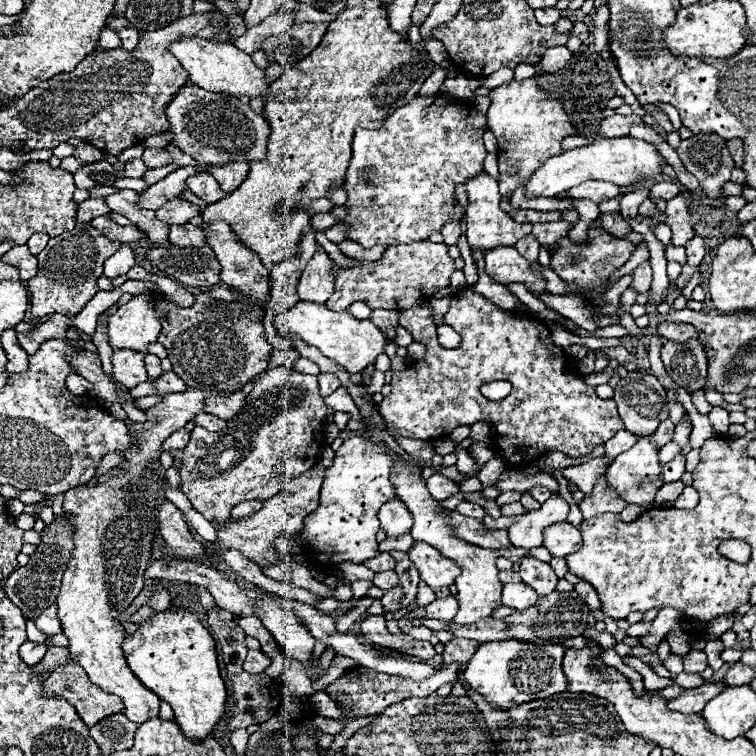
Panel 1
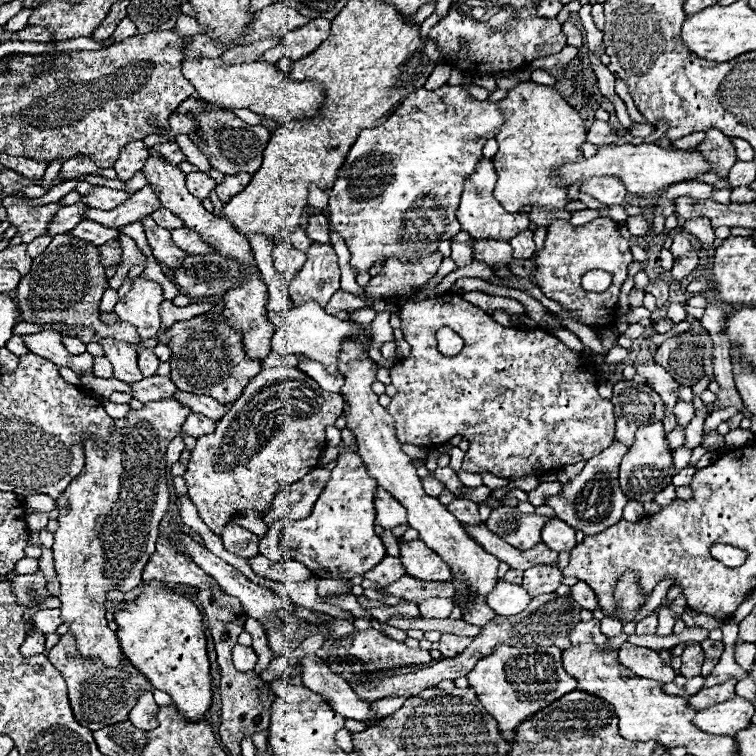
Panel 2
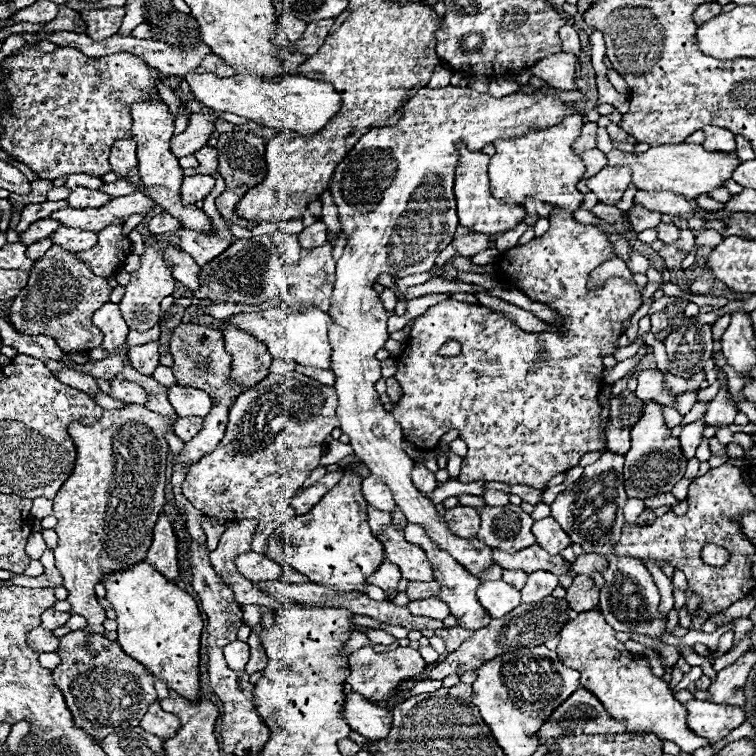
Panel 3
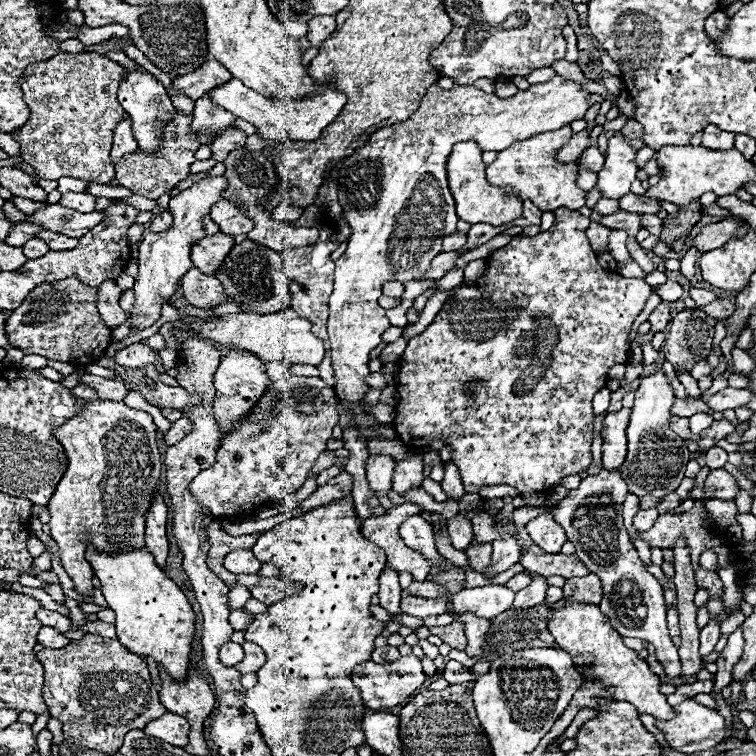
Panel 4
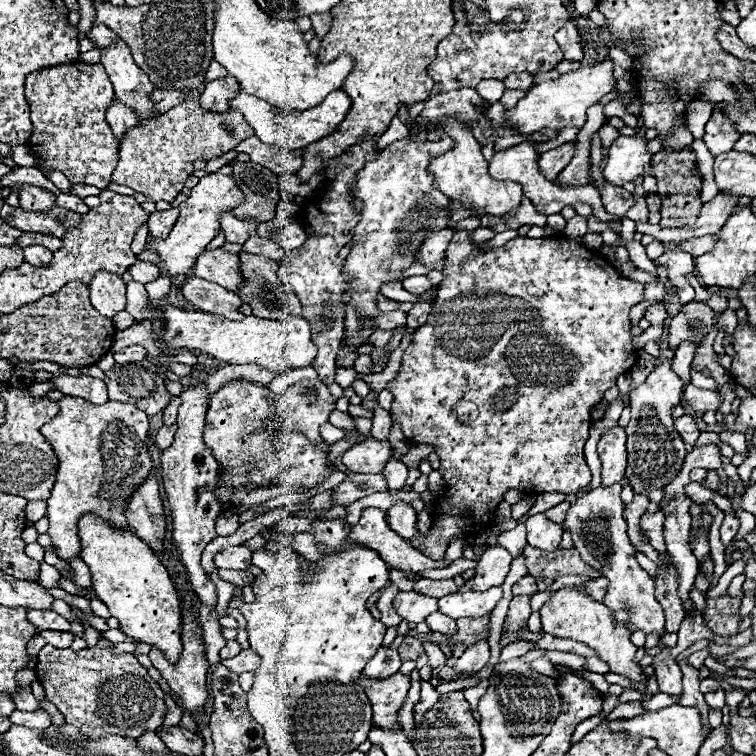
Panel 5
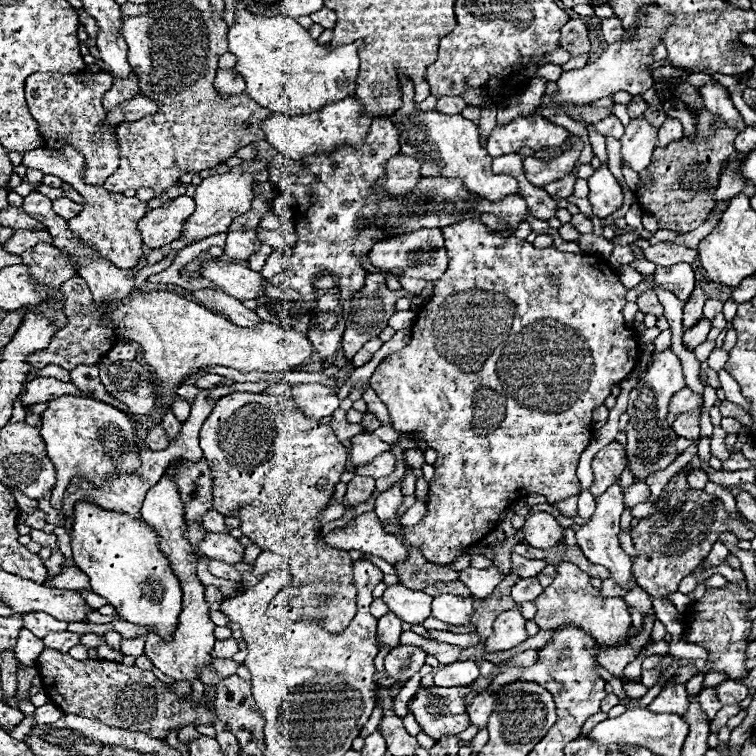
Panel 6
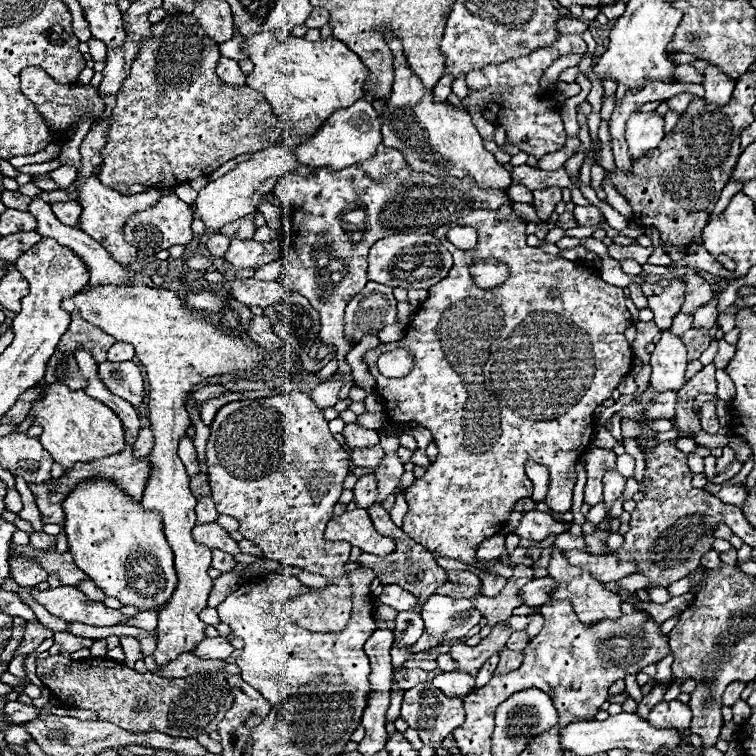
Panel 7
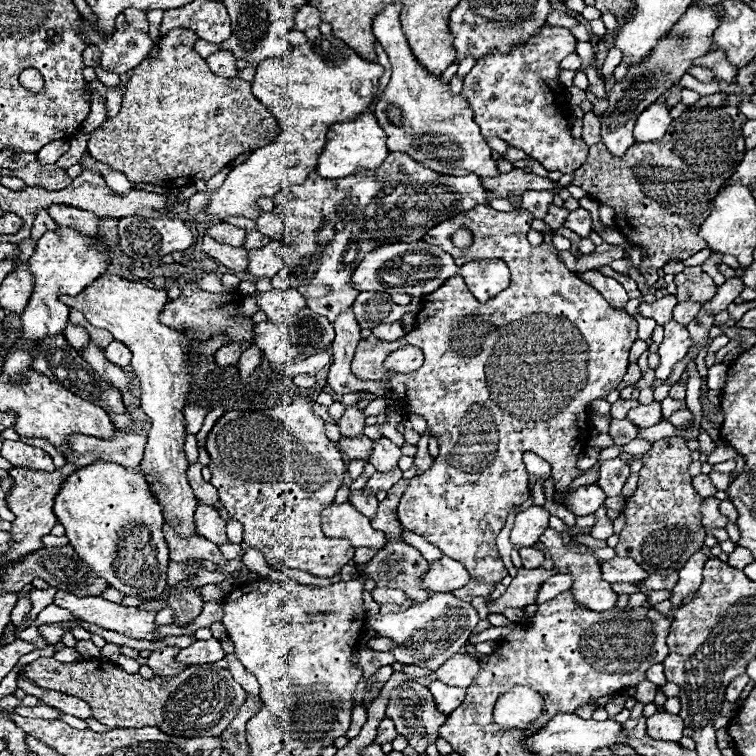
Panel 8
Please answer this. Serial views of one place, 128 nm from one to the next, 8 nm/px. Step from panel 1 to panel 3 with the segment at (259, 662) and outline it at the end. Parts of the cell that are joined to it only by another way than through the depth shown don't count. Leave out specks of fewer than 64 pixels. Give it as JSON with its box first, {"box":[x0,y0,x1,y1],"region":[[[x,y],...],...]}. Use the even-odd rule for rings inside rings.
{"box":[224,642,250,672],"region":[[[232,642],[224,648],[224,660],[228,664],[228,668],[240,672],[244,668],[244,664],[248,662],[250,652],[248,652],[248,644],[246,642]]]}

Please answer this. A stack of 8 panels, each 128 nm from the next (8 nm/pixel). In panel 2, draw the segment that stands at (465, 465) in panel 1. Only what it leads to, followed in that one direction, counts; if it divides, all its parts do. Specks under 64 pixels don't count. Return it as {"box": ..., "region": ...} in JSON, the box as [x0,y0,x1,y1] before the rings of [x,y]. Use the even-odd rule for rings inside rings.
{"box":[458,472,482,488],"region":[[[458,472],[458,478],[460,482],[466,486],[466,488],[478,488],[482,486],[482,476],[480,474],[470,474],[470,472]]]}

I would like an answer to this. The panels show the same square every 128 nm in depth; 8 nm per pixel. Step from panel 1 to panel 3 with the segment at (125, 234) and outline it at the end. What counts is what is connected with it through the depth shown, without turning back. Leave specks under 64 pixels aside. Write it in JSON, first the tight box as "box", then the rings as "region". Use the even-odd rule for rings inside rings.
{"box":[50,226,96,252],"region":[[[60,226],[52,236],[50,236],[52,244],[70,250],[70,252],[82,252],[84,248],[92,248],[92,244],[96,244],[96,232],[86,232],[80,228],[66,228]]]}

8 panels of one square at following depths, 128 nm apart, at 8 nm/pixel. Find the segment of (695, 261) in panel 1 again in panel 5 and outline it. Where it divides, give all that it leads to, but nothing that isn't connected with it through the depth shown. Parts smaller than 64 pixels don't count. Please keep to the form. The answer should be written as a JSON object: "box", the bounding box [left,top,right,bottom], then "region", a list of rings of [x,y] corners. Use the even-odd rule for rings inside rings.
{"box":[626,178,648,222],"region":[[[636,178],[634,184],[636,184],[636,190],[632,192],[634,206],[626,212],[626,218],[634,220],[634,222],[646,222],[648,220],[648,206],[646,206],[648,192],[642,188],[642,178]]]}

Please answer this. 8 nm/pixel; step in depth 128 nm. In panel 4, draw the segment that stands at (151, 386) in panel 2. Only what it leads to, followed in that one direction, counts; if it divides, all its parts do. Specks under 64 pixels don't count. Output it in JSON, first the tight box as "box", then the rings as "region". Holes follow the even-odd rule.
{"box":[80,374,128,400],"region":[[[82,374],[80,384],[96,390],[100,400],[124,400],[126,394],[128,394],[120,378],[106,380],[106,378],[100,378],[100,376],[94,376],[94,374]]]}

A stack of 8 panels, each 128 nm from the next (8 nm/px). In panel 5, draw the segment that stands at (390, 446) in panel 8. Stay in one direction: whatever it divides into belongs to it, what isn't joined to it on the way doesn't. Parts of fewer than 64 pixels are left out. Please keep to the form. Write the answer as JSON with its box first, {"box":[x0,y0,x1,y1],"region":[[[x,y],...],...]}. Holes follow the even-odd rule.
{"box":[384,500,418,540],"region":[[[398,500],[394,506],[390,506],[390,508],[384,510],[384,512],[386,512],[386,522],[388,522],[388,526],[390,526],[398,536],[402,536],[404,540],[412,538],[412,534],[418,532],[418,530],[414,528],[414,526],[416,526],[416,510],[414,510],[410,504]]]}

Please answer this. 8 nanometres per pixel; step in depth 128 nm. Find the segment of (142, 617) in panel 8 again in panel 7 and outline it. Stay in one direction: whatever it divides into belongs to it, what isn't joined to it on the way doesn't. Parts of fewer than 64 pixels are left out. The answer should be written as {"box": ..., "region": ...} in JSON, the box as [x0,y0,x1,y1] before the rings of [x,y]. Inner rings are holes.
{"box":[30,586,132,626],"region":[[[58,586],[54,590],[30,590],[32,596],[46,606],[46,610],[64,622],[82,622],[90,626],[118,626],[132,616],[122,614],[120,610],[108,608],[104,602],[94,602],[84,596],[78,588]]]}

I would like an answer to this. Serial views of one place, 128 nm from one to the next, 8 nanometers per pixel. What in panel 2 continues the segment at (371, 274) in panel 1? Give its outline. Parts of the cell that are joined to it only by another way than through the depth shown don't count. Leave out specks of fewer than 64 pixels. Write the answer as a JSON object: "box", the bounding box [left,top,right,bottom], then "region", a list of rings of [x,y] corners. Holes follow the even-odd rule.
{"box":[326,252,442,314],"region":[[[434,252],[432,256],[426,256],[416,264],[402,264],[400,260],[390,258],[384,262],[382,272],[370,280],[364,292],[380,300],[386,300],[392,296],[396,298],[412,296],[436,274],[440,262],[442,262],[440,252]],[[338,290],[338,292],[332,296],[330,304],[326,306],[326,312],[334,312],[334,314],[336,314],[336,312],[340,312],[340,310],[358,310],[358,308],[366,308],[366,306],[368,306],[368,304],[366,304],[362,298]]]}

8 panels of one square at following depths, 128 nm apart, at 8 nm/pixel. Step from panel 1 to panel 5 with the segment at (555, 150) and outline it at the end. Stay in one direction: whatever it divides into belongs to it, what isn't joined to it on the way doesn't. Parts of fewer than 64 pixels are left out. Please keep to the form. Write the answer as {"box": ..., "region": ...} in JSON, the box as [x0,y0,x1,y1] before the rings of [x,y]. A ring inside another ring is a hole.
{"box":[490,142,602,216],"region":[[[524,142],[524,144],[518,144],[518,146],[512,146],[512,148],[506,148],[506,150],[500,150],[494,154],[494,158],[490,160],[490,174],[496,178],[496,180],[516,180],[524,186],[524,196],[530,198],[530,202],[534,204],[536,212],[544,214],[544,216],[550,216],[550,214],[558,214],[564,206],[572,206],[576,202],[584,202],[584,204],[590,204],[594,208],[594,212],[598,212],[602,208],[600,204],[600,194],[596,188],[584,188],[584,186],[578,186],[578,188],[560,188],[554,180],[546,180],[540,172],[538,172],[538,160],[536,160],[538,152],[536,152],[536,144],[532,142]]]}

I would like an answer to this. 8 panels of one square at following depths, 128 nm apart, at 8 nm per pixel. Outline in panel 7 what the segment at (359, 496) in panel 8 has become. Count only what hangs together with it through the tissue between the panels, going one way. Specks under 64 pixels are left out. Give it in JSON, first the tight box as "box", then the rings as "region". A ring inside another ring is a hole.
{"box":[358,504,446,604],"region":[[[372,504],[368,506],[368,514],[370,514],[370,520],[374,522],[374,528],[382,534],[382,536],[388,536],[396,542],[396,552],[388,554],[388,556],[368,556],[368,554],[360,554],[358,558],[358,564],[364,566],[364,568],[372,568],[376,578],[380,580],[382,586],[388,586],[388,584],[398,584],[402,586],[404,590],[408,590],[412,596],[418,598],[420,604],[424,604],[428,600],[428,596],[432,596],[436,592],[436,588],[440,588],[440,584],[446,582],[446,572],[444,568],[440,568],[432,554],[416,544],[414,540],[410,540],[400,528],[396,528],[388,516],[388,510],[384,510],[380,504]]]}

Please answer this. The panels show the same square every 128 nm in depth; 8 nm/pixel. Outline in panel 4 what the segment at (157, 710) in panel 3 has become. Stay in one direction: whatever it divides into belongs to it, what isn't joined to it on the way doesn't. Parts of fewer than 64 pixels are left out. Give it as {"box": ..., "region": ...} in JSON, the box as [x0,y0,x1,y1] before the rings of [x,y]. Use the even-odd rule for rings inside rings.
{"box":[144,712,190,748],"region":[[[166,712],[164,716],[160,716],[158,720],[152,720],[144,728],[144,732],[148,732],[150,736],[156,736],[178,748],[184,748],[188,744],[188,730],[190,730],[188,720],[172,712]]]}

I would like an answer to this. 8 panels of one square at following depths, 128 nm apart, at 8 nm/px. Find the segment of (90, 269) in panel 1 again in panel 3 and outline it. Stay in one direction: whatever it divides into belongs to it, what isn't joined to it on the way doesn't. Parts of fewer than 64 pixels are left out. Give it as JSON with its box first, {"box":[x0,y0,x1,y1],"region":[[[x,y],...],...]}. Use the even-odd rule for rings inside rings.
{"box":[10,246,161,354],"region":[[[52,246],[32,268],[28,286],[16,296],[10,308],[10,322],[16,332],[24,336],[50,336],[60,346],[64,354],[74,350],[88,352],[102,344],[102,330],[92,324],[92,314],[110,300],[112,286],[92,274],[92,270],[82,264],[74,252],[64,252]],[[157,324],[151,330],[146,332],[138,332],[134,330],[130,330],[127,336],[126,342],[129,347],[135,345],[141,345],[148,343],[150,341],[158,340],[161,335],[160,326]]]}

